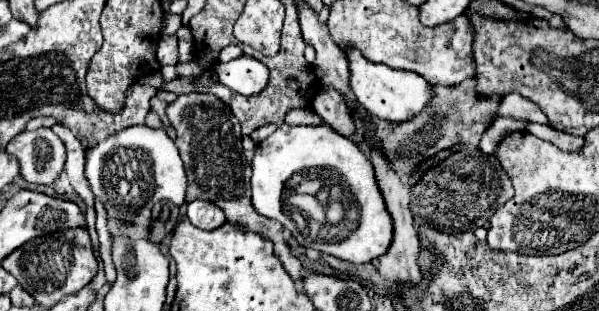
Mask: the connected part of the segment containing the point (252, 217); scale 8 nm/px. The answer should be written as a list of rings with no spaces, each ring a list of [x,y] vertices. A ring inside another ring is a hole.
[[[188,94],[178,96],[176,102],[168,104],[166,114],[176,130],[176,146],[182,154],[182,162],[186,166],[188,174],[188,192],[186,202],[192,200],[208,200],[220,206],[226,212],[228,222],[240,224],[242,228],[248,228],[248,232],[258,232],[262,236],[268,236],[274,244],[276,256],[282,260],[284,268],[290,272],[290,276],[300,282],[308,272],[302,268],[302,264],[290,254],[288,244],[282,238],[282,226],[274,220],[266,220],[258,212],[254,212],[248,192],[250,192],[250,176],[252,170],[242,154],[242,136],[240,136],[240,124],[228,112],[228,106],[220,104],[214,96],[208,94]]]

